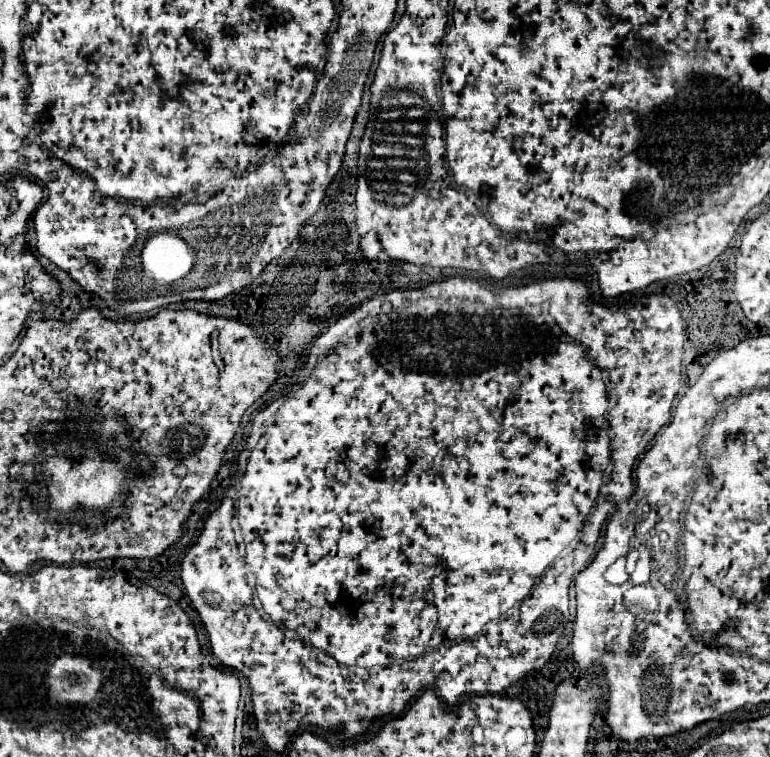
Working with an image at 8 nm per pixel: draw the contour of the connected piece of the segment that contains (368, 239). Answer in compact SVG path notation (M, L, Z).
M369 231L369 233L361 239L361 249L363 249L363 253L365 253L367 259L377 259L379 251L383 249L377 231Z

